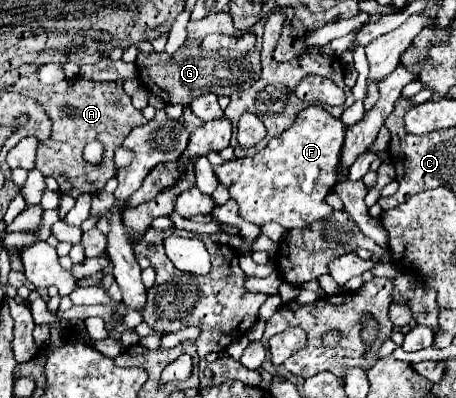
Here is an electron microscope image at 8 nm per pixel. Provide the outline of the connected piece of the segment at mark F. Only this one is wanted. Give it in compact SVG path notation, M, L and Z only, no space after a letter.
M312 104L296 116L288 130L274 136L258 154L228 160L212 170L218 182L228 188L230 198L240 206L240 216L244 220L258 226L278 222L286 230L308 228L334 214L324 202L324 196L332 192L340 180L348 178L348 168L342 168L340 160L346 128L348 126L340 118Z

